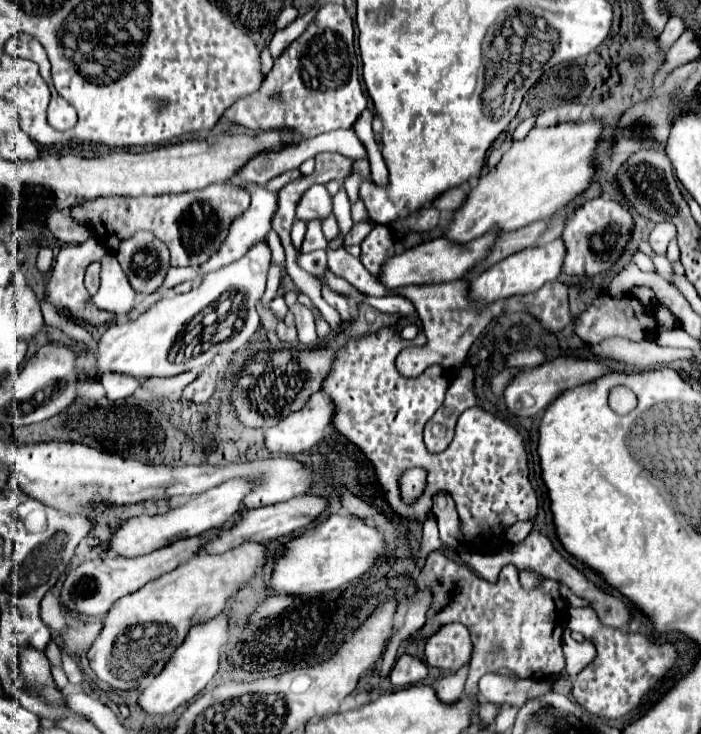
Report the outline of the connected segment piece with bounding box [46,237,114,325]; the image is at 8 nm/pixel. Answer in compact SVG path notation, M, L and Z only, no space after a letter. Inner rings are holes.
M90 237L90 239L88 239L86 243L82 243L82 245L68 245L68 247L64 247L64 249L58 253L58 257L56 257L54 265L52 265L50 279L48 279L48 287L46 287L46 299L48 299L52 305L56 305L56 307L66 307L72 317L84 319L84 321L88 321L90 325L104 325L104 323L108 323L110 319L114 319L112 313L100 311L100 309L96 309L94 305L88 303L90 295L88 295L88 291L86 291L86 287L84 287L86 267L88 267L90 263L94 263L94 261L100 261L104 255L106 255L106 247L104 247L96 237Z

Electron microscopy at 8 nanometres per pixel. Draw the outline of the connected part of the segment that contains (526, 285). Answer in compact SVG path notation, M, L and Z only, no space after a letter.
M556 239L544 247L524 249L520 253L506 257L504 261L500 261L496 265L492 265L490 269L482 271L476 279L472 279L468 285L468 295L470 295L470 299L474 299L482 305L492 305L498 299L508 299L512 295L526 295L526 293L538 291L544 283L558 279L558 275L562 273L562 261L564 261L564 245L560 239Z

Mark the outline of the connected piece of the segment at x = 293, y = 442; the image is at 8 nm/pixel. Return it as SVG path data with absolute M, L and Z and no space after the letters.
M318 391L308 399L304 409L264 429L264 445L270 453L304 453L322 439L322 433L332 423L332 415L332 403Z

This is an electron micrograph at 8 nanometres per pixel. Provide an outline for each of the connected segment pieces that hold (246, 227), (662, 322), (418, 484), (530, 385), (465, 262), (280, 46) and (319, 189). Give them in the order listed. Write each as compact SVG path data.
M248 183L248 185L240 185L240 187L244 187L250 193L252 203L240 219L234 219L230 233L228 233L226 241L220 245L218 253L212 255L200 267L204 273L218 271L220 267L226 267L228 263L234 263L248 251L248 247L252 247L252 243L258 243L260 239L264 239L268 235L268 231L272 229L270 221L276 211L276 195L262 185Z
M658 303L655 309L657 329L659 331L671 331L674 329L676 317L665 305Z
M412 467L408 471L404 471L398 479L398 485L400 485L400 495L402 495L402 501L412 505L422 493L424 493L424 487L426 487L426 471L422 467Z
M558 357L554 361L546 361L542 363L540 367L534 367L534 369L524 369L520 371L506 387L504 391L504 399L506 399L506 405L512 413L516 415L524 415L524 417L532 417L536 413L540 413L544 407L548 407L560 393L576 387L576 385L582 385L582 383L588 383L588 381L594 381L602 375L606 375L608 369L602 367L596 359L576 359L576 357Z
M486 233L484 237L478 237L466 245L448 241L444 237L422 241L416 247L402 249L392 259L388 259L388 263L384 263L384 271L380 271L378 279L380 279L380 283L384 283L384 287L390 287L390 291L394 291L398 287L408 287L408 285L432 285L432 283L456 281L464 273L468 273L474 265L478 265L480 261L486 259L494 239L496 239L494 233Z
M314 9L312 11L308 11L306 15L302 15L302 17L298 17L294 23L290 23L286 29L282 29L282 31L276 31L274 33L274 37L272 37L272 41L270 41L270 45L268 45L268 49L270 49L270 55L273 60L275 60L298 35L302 35L304 33L304 29L308 27L308 23L314 19Z
M324 185L310 187L296 205L296 217L302 221L326 219L330 213L332 213L332 197Z

